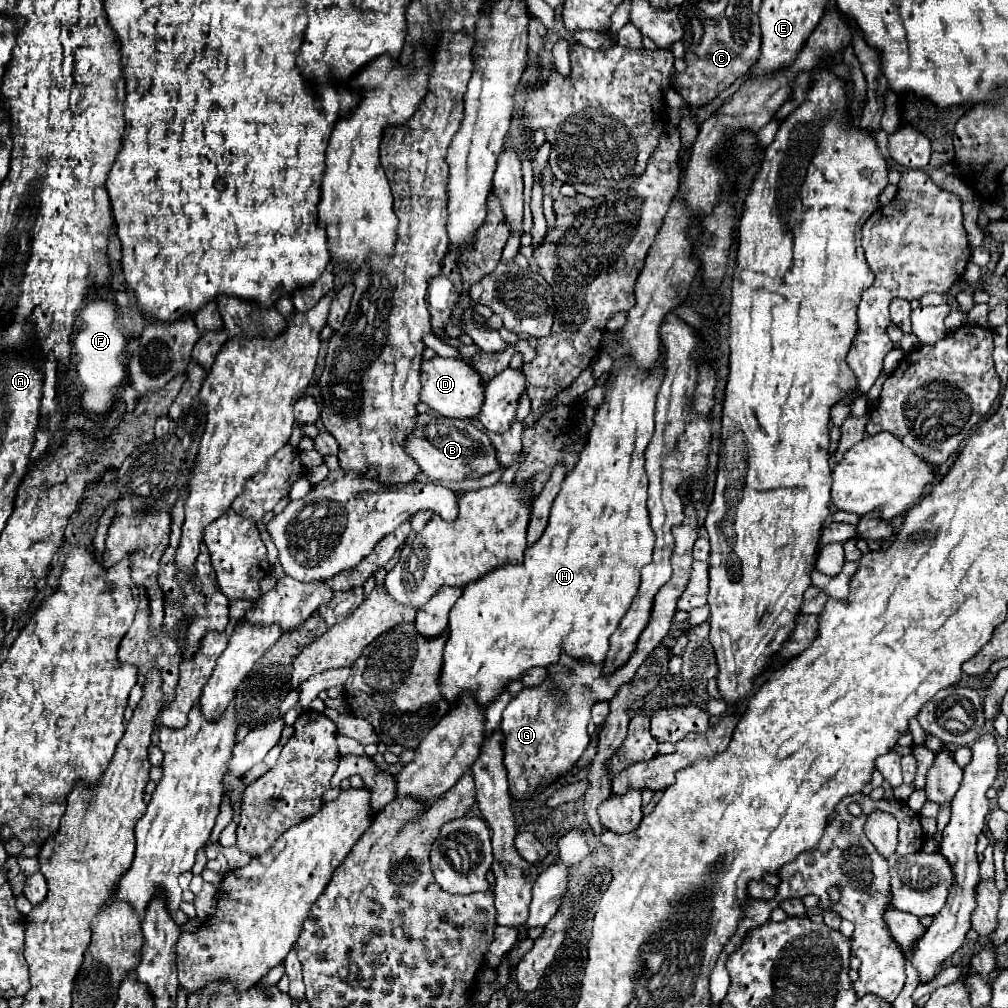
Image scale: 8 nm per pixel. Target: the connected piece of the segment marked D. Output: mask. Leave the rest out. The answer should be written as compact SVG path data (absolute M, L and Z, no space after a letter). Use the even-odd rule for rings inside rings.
M424 359L420 367L420 381L422 381L422 391L420 391L420 401L426 403L428 407L436 409L440 415L454 417L454 419L472 419L478 415L482 399L484 399L484 387L480 381L480 375L472 371L472 367L462 361L462 359Z

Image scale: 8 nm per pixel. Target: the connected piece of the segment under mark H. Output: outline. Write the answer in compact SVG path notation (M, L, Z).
M662 351L660 357L656 359L656 363L642 371L634 359L620 357L614 361L612 371L608 373L606 379L606 397L602 401L602 405L596 409L594 415L594 425L588 433L588 441L584 445L584 449L580 451L580 459L574 465L574 469L566 475L562 489L558 493L558 497L552 503L550 509L550 519L548 519L548 527L544 529L542 537L526 547L526 555L524 555L524 563L522 565L514 565L514 563L506 563L490 573L486 573L482 579L476 579L476 583L468 583L468 587L464 587L462 595L458 597L456 605L450 611L450 637L448 643L444 647L444 667L442 667L442 695L450 701L450 705L458 699L458 695L466 689L470 689L478 701L478 705L482 709L486 709L494 699L498 699L498 695L504 691L506 683L510 679L520 679L522 671L530 669L530 667L548 667L552 663L556 663L560 659L560 653L568 653L570 657L576 659L588 659L592 663L602 663L606 659L606 651L608 651L608 639L610 635L616 631L620 619L624 617L624 613L628 611L632 599L636 597L638 585L640 585L640 569L644 565L648 565L652 561L652 551L654 551L654 533L650 527L650 519L648 519L648 507L646 507L646 499L648 499L648 479L646 479L646 471L644 471L644 451L652 439L652 427L654 427L654 403L656 403L656 393L662 385L662 377L664 377L664 361L666 361L666 353Z

